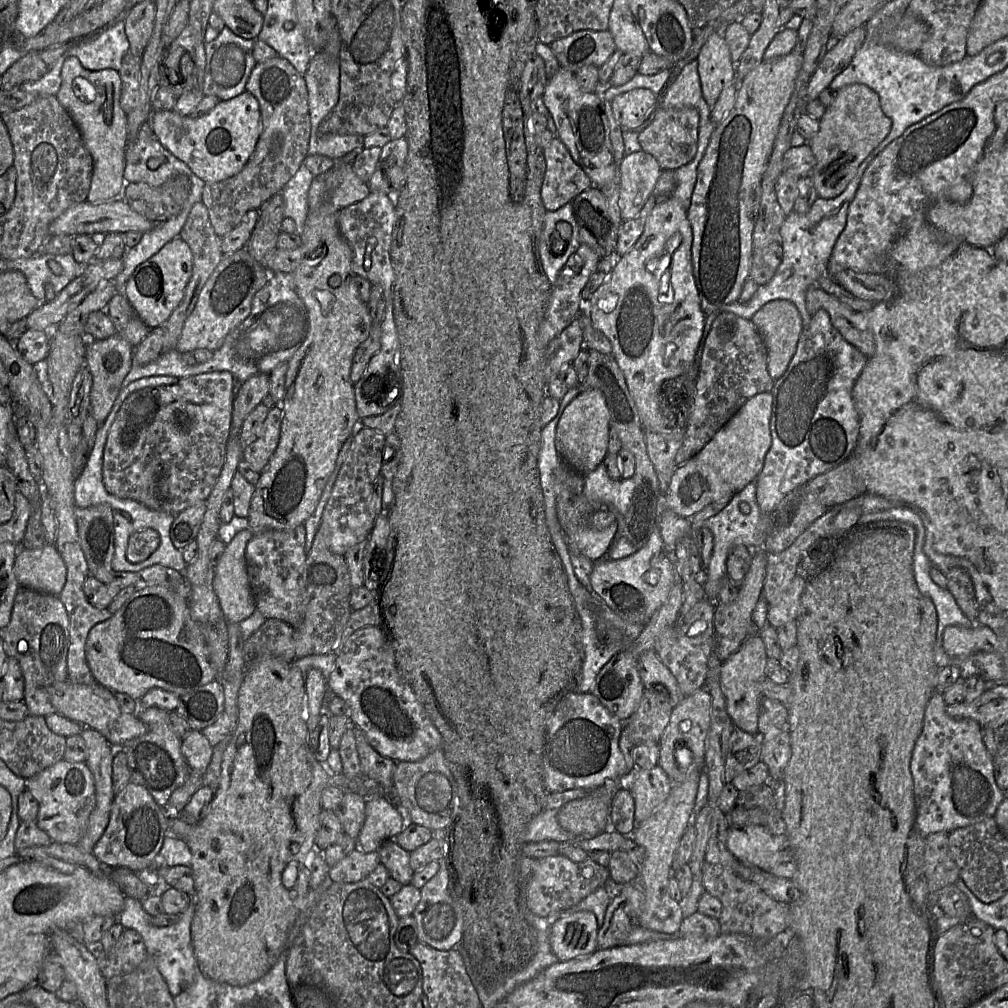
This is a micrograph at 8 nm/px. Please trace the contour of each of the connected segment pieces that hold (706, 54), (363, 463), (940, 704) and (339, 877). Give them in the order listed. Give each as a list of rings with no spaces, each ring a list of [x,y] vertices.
[[[713,32],[703,44],[697,56],[701,92],[710,108],[716,103],[721,91],[736,81],[735,63],[723,32]]]
[[[359,426],[352,437],[352,444],[323,511],[319,527],[324,528],[324,538],[329,549],[342,556],[352,546],[367,540],[374,527],[378,515],[369,511],[369,503],[375,481],[381,472],[385,445],[385,435],[376,429]]]
[[[933,693],[910,761],[916,805],[915,827],[926,837],[993,817],[1007,796],[996,784],[993,757],[983,743],[983,727],[972,719],[954,719],[947,714],[942,694]]]
[[[355,849],[331,867],[328,876],[333,883],[355,883],[367,878],[379,864],[377,852],[364,853]]]

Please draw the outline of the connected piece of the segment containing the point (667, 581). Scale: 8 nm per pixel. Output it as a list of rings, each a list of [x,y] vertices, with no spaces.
[[[659,532],[633,555],[620,560],[607,559],[596,564],[590,574],[592,592],[625,623],[645,627],[666,602],[672,587],[680,582],[676,566],[664,549]]]

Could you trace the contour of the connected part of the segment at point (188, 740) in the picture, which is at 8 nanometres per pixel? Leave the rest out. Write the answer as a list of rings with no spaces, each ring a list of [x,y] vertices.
[[[190,730],[182,739],[181,751],[196,775],[204,775],[209,767],[214,747],[202,732]]]

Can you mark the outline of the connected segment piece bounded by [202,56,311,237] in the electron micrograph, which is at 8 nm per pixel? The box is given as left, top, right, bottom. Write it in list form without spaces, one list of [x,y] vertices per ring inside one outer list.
[[[276,56],[256,63],[246,83],[246,91],[256,97],[260,107],[262,131],[256,148],[238,174],[220,182],[206,183],[202,192],[202,202],[208,210],[210,222],[219,237],[225,236],[237,227],[248,211],[259,210],[272,196],[280,193],[308,155],[311,123],[304,76],[288,60]]]

